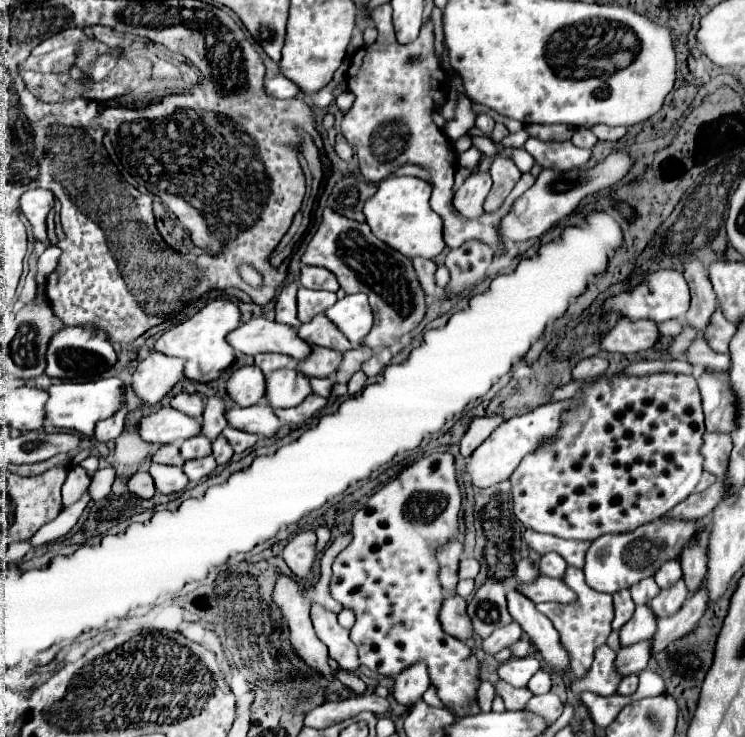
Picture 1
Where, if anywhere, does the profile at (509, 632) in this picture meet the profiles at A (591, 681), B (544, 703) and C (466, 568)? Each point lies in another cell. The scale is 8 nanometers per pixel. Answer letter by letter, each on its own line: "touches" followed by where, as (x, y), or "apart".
A: apart
B: apart
C: apart

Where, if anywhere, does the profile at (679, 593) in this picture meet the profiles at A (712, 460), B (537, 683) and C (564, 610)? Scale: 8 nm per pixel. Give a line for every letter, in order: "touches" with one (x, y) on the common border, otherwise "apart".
A: apart
B: apart
C: apart

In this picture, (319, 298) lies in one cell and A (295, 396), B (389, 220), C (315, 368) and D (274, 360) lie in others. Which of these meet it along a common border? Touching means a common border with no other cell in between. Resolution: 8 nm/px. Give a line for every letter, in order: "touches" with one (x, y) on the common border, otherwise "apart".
A: apart
B: apart
C: apart
D: apart

